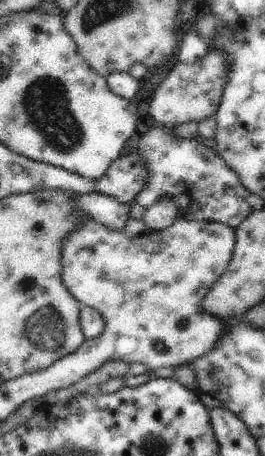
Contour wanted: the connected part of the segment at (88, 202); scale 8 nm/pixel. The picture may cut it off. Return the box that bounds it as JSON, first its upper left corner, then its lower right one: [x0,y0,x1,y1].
[76,191,131,233]

